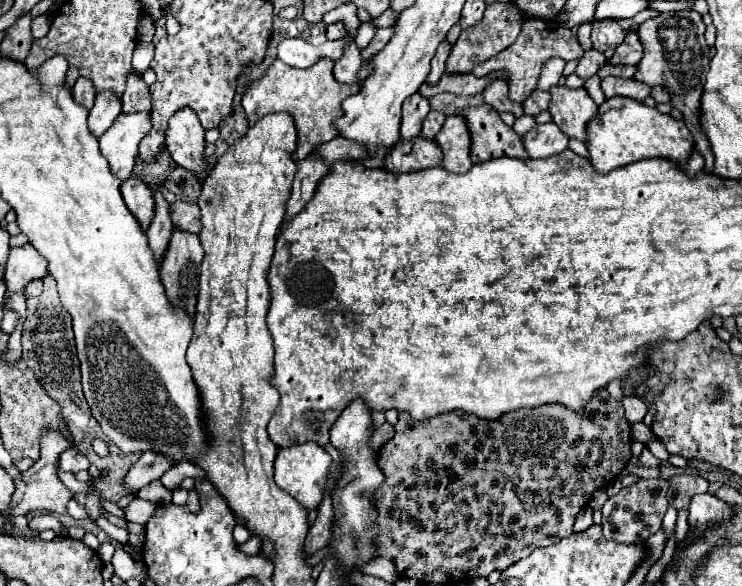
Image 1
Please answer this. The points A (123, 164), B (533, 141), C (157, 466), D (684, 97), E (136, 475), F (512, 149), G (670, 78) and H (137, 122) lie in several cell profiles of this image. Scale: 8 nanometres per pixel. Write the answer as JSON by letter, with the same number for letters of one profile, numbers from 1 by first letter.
{"A":1,"B":2,"C":3,"D":4,"E":3,"F":5,"G":4,"H":1}

